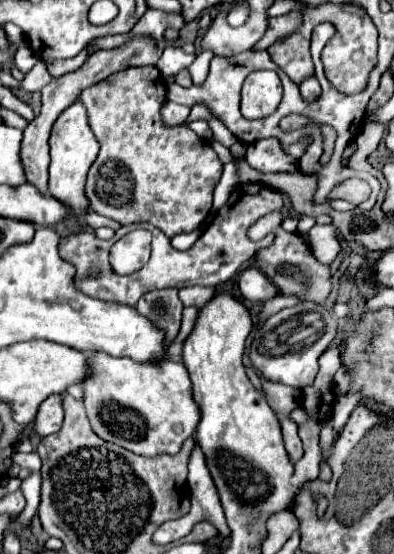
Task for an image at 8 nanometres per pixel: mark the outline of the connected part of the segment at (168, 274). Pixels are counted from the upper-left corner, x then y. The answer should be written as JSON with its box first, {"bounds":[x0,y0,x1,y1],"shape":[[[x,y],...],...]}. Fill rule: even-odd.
{"bounds":[58,183,282,305],"shape":[[[246,183],[246,185],[238,185],[228,203],[216,213],[216,217],[212,219],[210,227],[202,231],[202,235],[198,237],[198,241],[186,249],[186,251],[176,251],[170,245],[170,239],[156,229],[154,225],[148,223],[132,223],[126,227],[120,227],[112,239],[102,241],[94,235],[94,231],[80,231],[80,233],[72,233],[68,237],[64,237],[58,245],[60,257],[64,261],[68,261],[70,265],[74,265],[76,269],[76,289],[80,289],[84,295],[94,297],[94,299],[102,299],[102,301],[118,301],[124,305],[136,305],[136,301],[140,299],[140,295],[148,293],[148,291],[156,291],[156,289],[166,289],[166,287],[188,287],[188,285],[204,285],[204,287],[216,287],[226,283],[228,279],[232,279],[240,267],[244,263],[248,263],[258,249],[272,245],[274,235],[266,235],[260,241],[250,241],[248,239],[248,227],[254,225],[260,217],[272,213],[272,211],[280,211],[282,209],[282,195],[270,187],[264,185],[254,185],[254,183]],[[134,229],[148,229],[152,231],[152,255],[148,259],[148,263],[130,275],[118,275],[114,273],[114,269],[110,267],[108,255],[110,255],[110,247],[124,237],[126,233],[134,231]]]}

